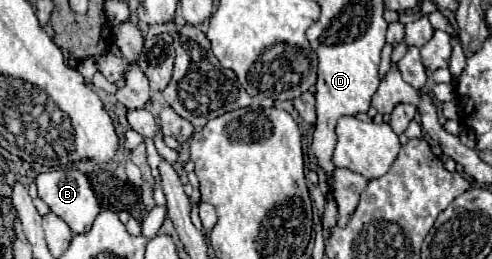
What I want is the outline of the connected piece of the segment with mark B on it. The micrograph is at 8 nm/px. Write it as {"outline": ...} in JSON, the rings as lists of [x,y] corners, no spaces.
{"outline":[[[70,167],[60,169],[60,171],[40,173],[36,177],[36,185],[38,185],[38,197],[44,199],[44,203],[50,207],[50,211],[54,215],[60,215],[60,219],[64,219],[64,223],[68,223],[68,227],[74,235],[90,231],[96,215],[100,213],[100,207],[98,207],[96,195],[84,173],[78,173],[76,169],[70,169]]]}

